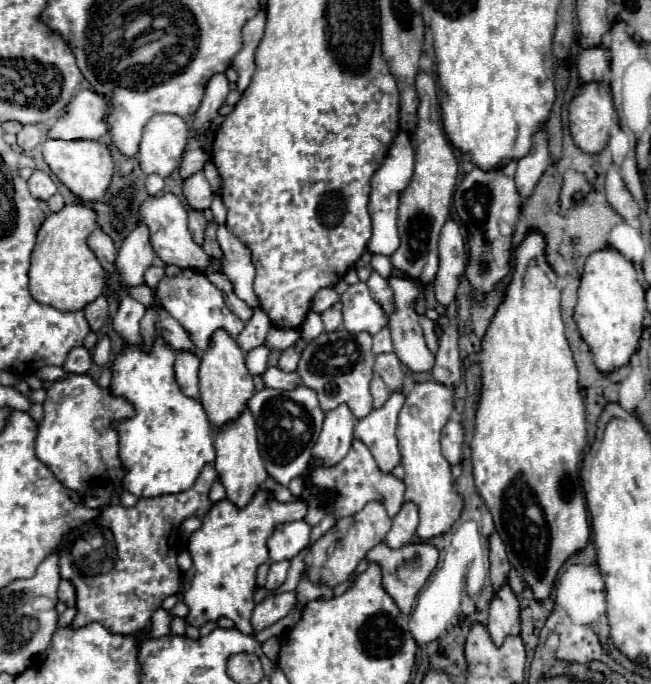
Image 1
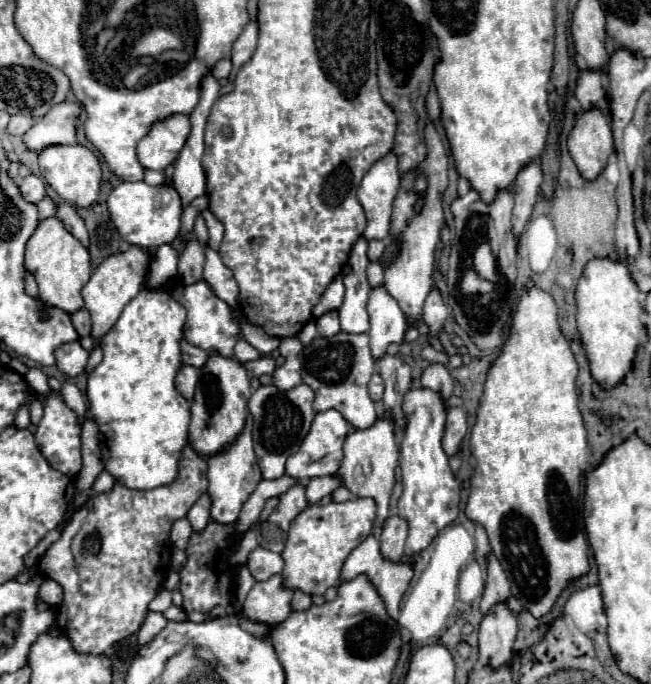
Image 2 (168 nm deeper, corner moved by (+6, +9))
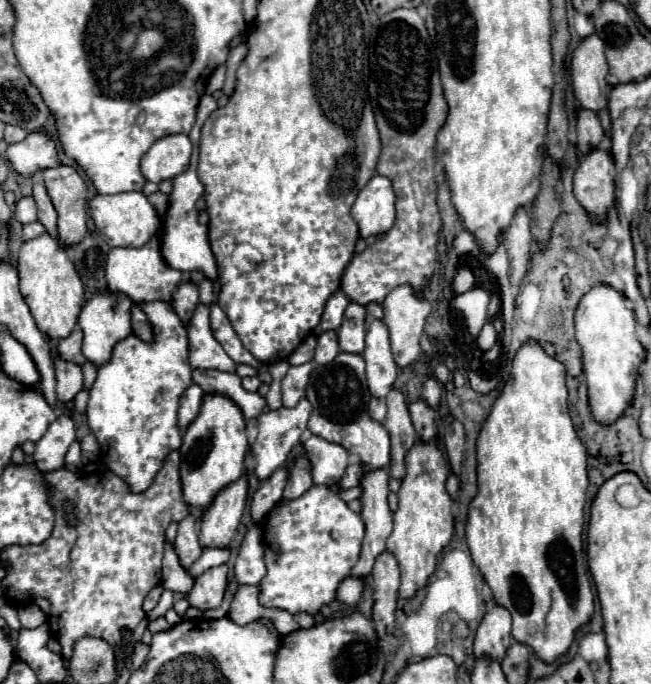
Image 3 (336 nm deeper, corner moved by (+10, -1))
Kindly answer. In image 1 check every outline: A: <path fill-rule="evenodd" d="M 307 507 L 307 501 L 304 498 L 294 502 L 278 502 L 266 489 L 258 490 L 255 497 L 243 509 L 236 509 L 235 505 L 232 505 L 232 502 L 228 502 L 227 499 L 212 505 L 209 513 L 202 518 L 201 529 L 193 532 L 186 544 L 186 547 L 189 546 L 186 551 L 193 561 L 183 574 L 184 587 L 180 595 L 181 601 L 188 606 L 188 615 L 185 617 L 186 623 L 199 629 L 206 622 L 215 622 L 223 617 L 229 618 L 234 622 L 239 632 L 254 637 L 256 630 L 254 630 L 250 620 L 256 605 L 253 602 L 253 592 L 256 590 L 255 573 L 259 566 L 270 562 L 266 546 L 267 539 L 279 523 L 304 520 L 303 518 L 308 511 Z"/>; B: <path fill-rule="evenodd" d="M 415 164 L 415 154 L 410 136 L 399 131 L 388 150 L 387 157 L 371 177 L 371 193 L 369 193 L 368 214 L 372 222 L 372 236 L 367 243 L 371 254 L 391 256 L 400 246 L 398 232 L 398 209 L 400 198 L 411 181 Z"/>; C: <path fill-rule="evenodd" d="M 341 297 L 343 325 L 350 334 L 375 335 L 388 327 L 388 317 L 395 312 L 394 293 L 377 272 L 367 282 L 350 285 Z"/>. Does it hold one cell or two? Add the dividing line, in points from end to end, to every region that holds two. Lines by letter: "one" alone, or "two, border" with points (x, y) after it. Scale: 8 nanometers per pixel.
A: one
B: one
C: two, border (366, 282), (370, 295), (380, 305), (387, 317)

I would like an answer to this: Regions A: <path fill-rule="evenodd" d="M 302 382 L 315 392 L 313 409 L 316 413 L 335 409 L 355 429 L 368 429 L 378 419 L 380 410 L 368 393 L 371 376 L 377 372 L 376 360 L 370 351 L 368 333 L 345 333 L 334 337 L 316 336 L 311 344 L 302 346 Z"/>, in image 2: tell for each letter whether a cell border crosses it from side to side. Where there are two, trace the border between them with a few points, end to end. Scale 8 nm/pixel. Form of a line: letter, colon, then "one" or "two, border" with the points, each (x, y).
A: one

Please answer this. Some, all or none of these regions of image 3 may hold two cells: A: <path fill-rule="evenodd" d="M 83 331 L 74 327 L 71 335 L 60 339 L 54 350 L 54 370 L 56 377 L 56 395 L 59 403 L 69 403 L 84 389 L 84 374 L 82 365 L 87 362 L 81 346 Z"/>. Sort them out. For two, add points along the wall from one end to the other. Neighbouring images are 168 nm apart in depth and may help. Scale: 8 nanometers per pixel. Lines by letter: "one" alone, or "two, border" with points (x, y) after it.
A: two, border (55, 348), (62, 358), (81, 366)

